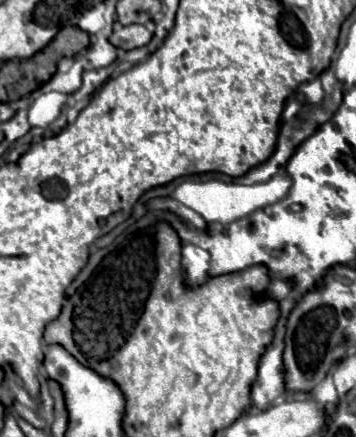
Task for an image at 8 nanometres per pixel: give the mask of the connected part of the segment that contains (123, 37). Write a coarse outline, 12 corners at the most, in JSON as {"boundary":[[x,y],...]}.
{"boundary":[[141,24],[115,26],[111,42],[133,50],[149,44],[153,34]]}

